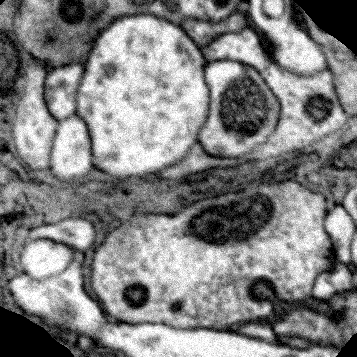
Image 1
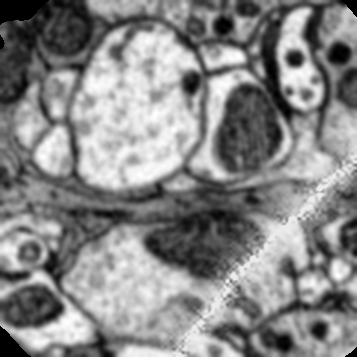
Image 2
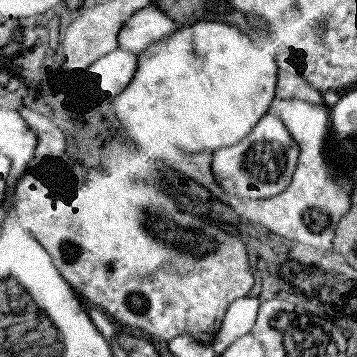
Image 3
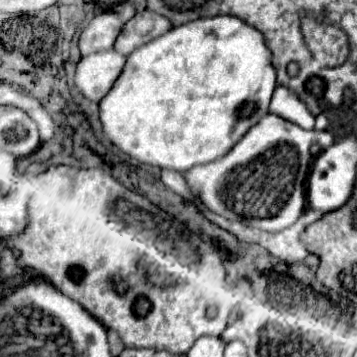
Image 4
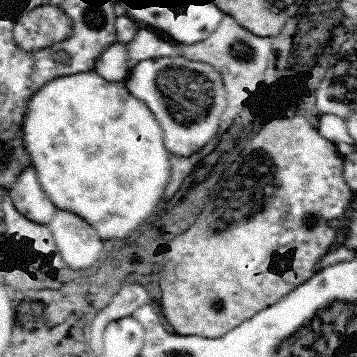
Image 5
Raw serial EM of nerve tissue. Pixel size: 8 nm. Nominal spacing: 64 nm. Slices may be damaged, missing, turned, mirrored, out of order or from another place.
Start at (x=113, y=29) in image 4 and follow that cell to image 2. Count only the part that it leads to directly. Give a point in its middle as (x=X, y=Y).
(x=31, y=123)

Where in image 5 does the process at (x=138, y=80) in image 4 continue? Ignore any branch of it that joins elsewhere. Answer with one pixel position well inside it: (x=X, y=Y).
(x=98, y=150)

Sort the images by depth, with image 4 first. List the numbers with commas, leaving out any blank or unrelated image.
4, 2, 5, 1, 3

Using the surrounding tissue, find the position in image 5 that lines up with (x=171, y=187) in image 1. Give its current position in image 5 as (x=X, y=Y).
(x=177, y=199)

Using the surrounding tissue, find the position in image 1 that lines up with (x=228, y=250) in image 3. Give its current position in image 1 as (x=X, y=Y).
(x=284, y=188)

